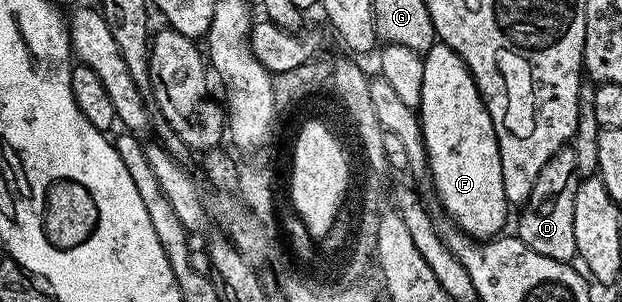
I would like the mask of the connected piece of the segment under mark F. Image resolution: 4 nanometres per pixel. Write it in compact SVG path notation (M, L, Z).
M445 44L433 45L424 53L423 98L419 115L421 133L425 139L425 156L429 159L429 174L433 177L433 192L445 207L444 215L474 240L492 240L506 231L511 205L503 190L503 166L499 158L499 142L495 138L495 126L487 106L475 86L469 67Z

